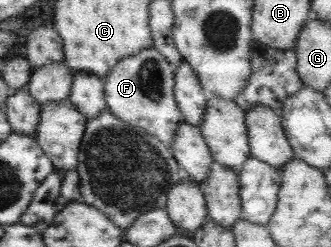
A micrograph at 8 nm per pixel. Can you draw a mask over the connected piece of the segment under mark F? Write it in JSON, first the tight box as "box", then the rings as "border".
{"box":[104,45,183,147],"border":[[[153,45],[123,57],[104,79],[107,110],[118,119],[156,136],[170,147],[179,123],[183,121],[174,95],[175,70]]]}

